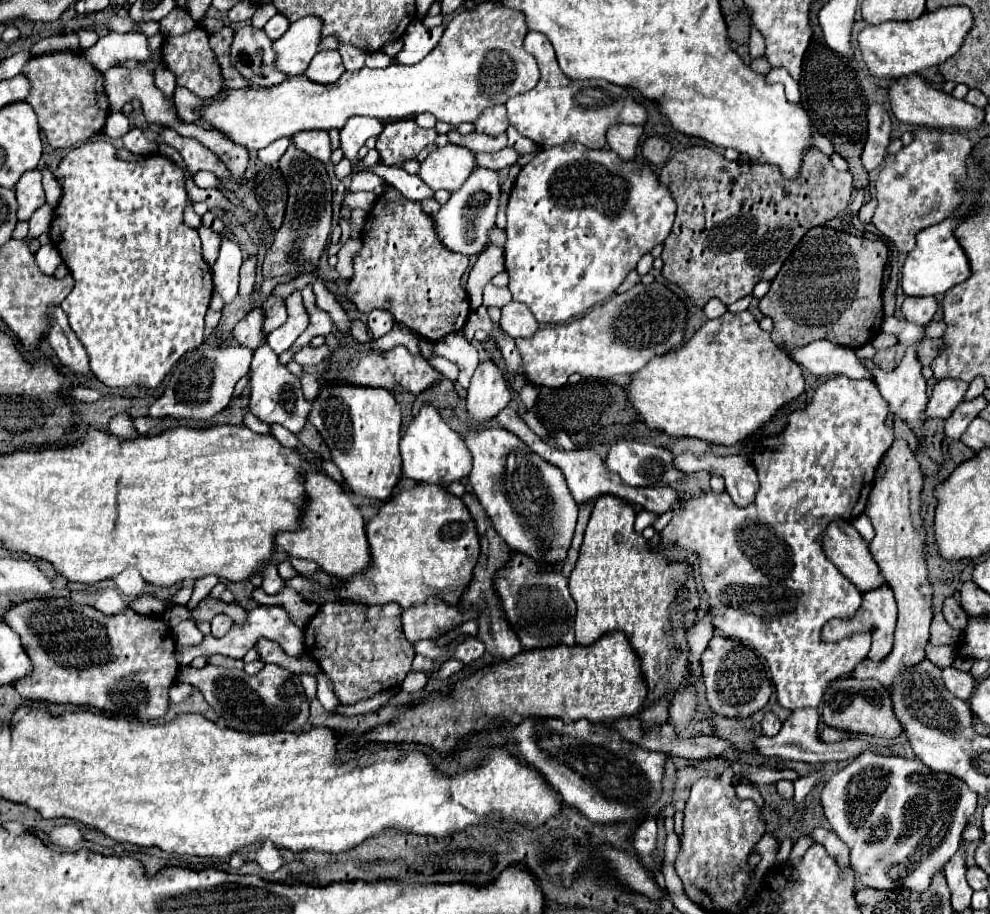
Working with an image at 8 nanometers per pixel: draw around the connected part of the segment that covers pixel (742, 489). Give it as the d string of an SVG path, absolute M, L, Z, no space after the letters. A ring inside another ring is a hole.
M672 454L676 470L682 474L694 472L714 472L726 480L730 498L738 506L748 506L754 502L758 492L758 476L752 464L744 456L714 456L714 454Z

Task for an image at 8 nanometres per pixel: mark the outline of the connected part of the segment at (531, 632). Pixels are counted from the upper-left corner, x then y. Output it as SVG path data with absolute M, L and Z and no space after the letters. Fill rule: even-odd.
M514 554L512 560L508 562L506 568L500 570L496 578L496 592L502 600L504 612L508 622L512 624L514 632L518 634L522 646L526 650L530 648L548 648L548 646L558 646L558 644L568 644L574 646L574 612L576 612L575 602L568 592L568 578L564 578L560 572L548 570L548 574L540 574L540 570L534 570L534 560L524 556L524 554Z

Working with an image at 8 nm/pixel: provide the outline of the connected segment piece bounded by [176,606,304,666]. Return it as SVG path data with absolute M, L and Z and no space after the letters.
M256 606L254 610L248 612L246 622L244 624L234 624L224 638L218 640L218 638L212 638L212 636L204 636L204 640L196 646L176 646L176 660L180 662L180 666L188 666L198 656L208 658L212 654L224 654L224 656L230 656L230 658L242 658L260 638L276 640L284 648L284 652L288 656L294 656L294 658L298 658L300 652L304 650L304 634L296 624L290 622L284 608L280 608L280 606Z

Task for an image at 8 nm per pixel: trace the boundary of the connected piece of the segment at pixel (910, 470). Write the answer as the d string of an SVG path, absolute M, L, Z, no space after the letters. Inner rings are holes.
M904 438L894 440L890 450L886 452L884 466L884 476L874 484L864 512L876 530L876 536L870 542L870 552L876 558L876 564L880 566L880 572L898 602L898 626L892 652L882 662L872 662L868 658L862 660L860 666L856 666L854 670L854 678L876 678L888 688L890 682L900 676L904 668L918 664L926 656L924 646L930 638L934 590L926 566L926 530L920 516L920 492L924 480L920 464Z

